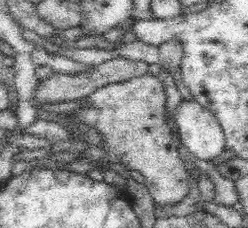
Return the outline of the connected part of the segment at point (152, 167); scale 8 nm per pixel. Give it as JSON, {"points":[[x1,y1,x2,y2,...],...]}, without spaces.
{"points":[[139,76,123,82,103,86,95,90,88,97,88,105,77,111,70,112,70,117,79,126,93,127,97,130,102,140,101,148,105,150,111,163,121,163,127,168,140,172,145,178,146,187,149,189,155,204,179,204,189,194,189,174,183,160,177,151,178,144,173,140,171,129,165,117,166,86,159,76]]}

